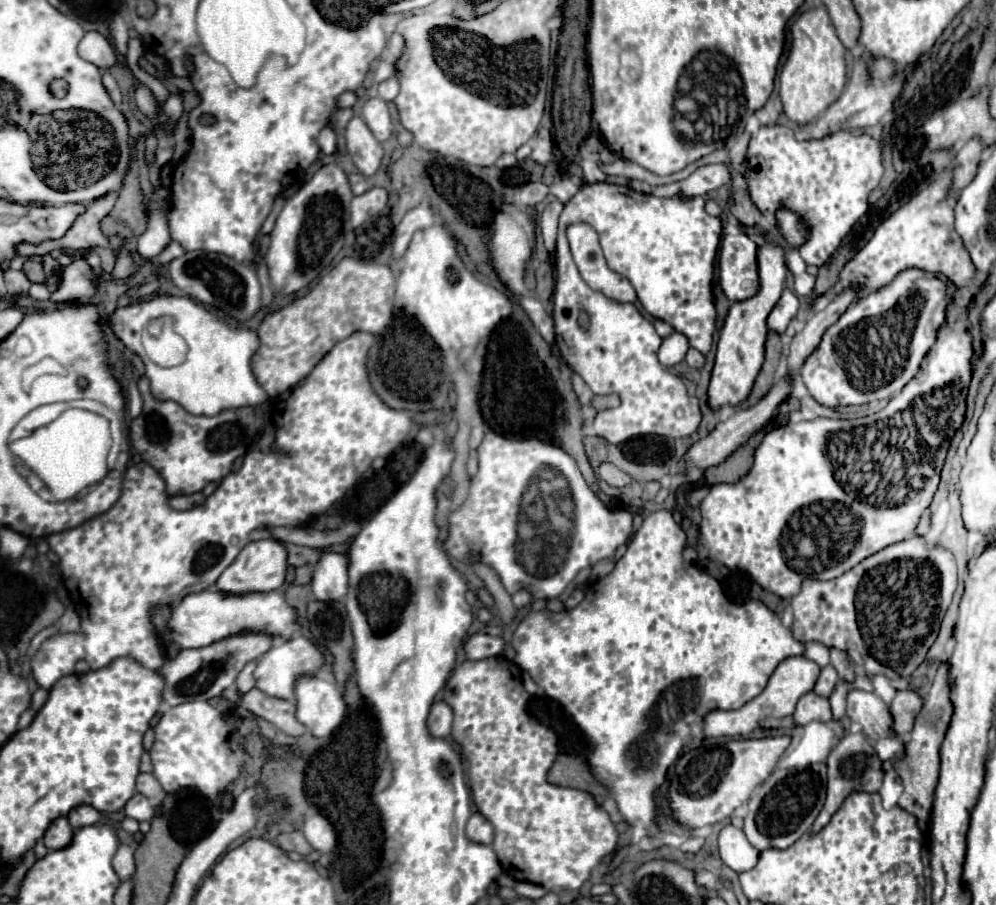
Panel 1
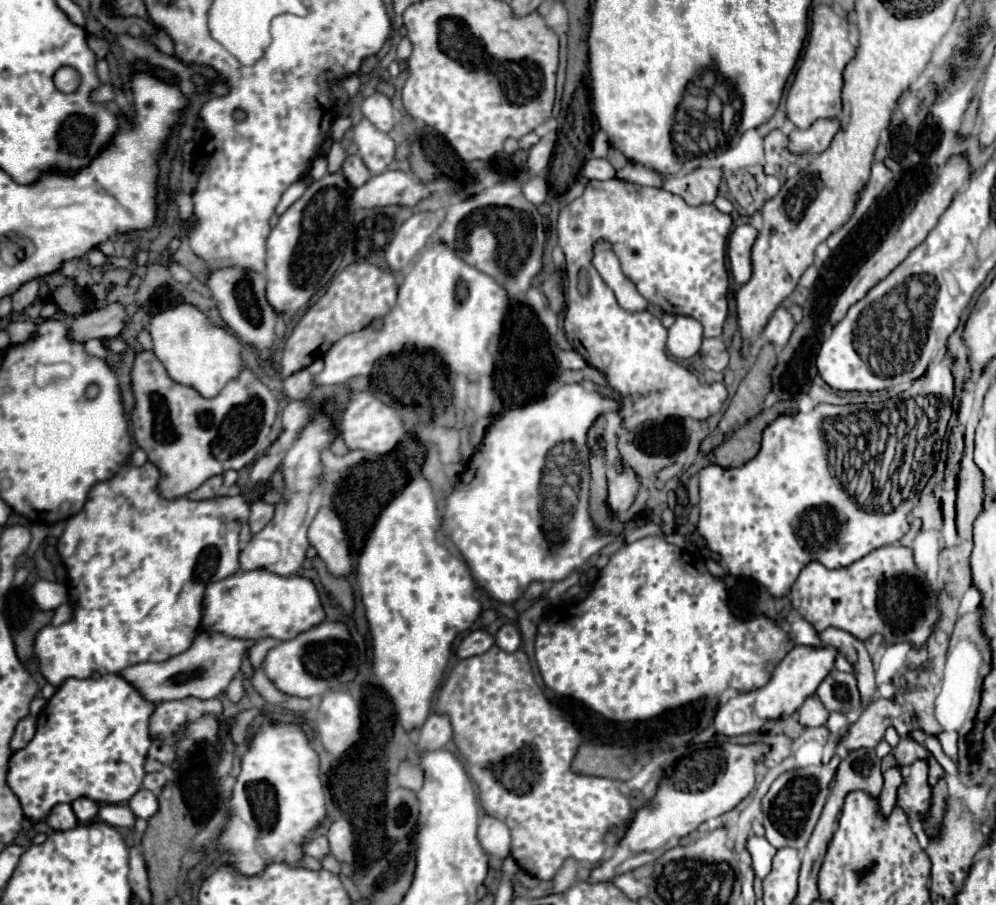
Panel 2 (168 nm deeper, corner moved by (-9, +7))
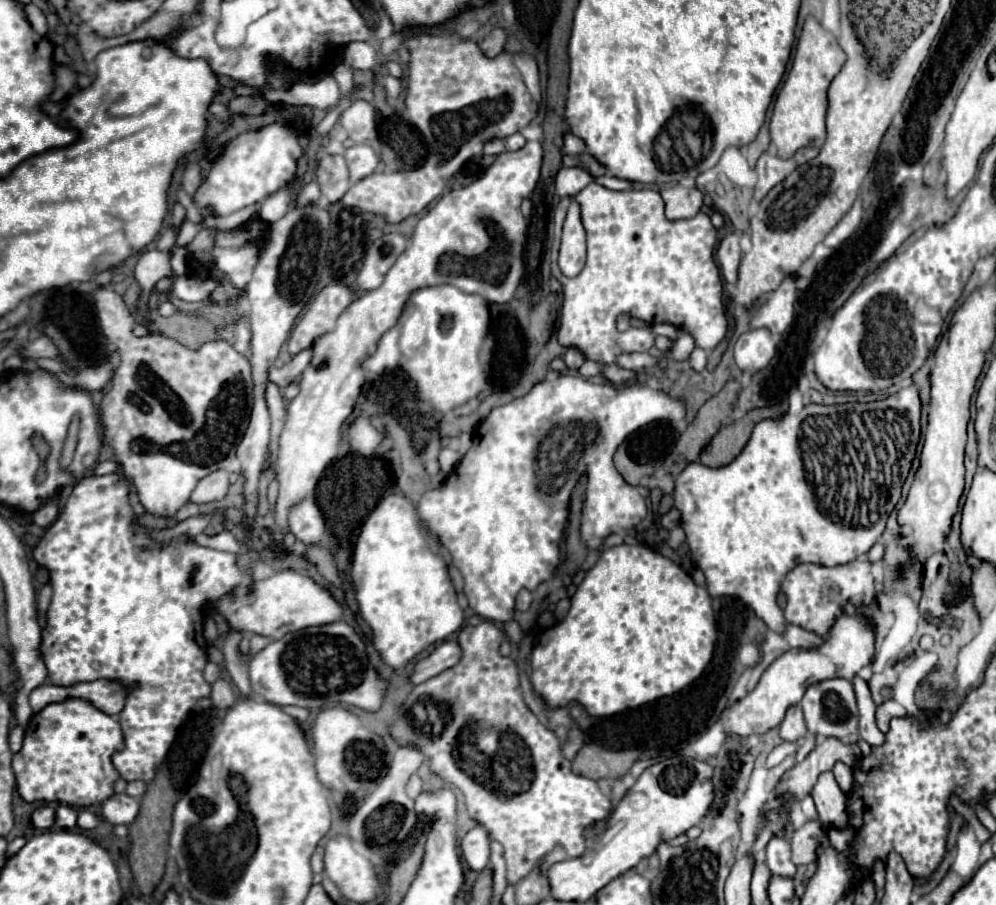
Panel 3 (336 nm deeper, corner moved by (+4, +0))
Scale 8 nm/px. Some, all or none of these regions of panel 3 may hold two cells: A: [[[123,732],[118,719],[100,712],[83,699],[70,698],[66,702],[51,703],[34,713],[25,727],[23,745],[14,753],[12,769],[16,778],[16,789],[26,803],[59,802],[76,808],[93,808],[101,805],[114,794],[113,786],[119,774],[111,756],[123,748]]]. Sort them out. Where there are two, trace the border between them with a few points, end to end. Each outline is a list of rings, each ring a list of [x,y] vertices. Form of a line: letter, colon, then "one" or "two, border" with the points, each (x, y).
A: one

